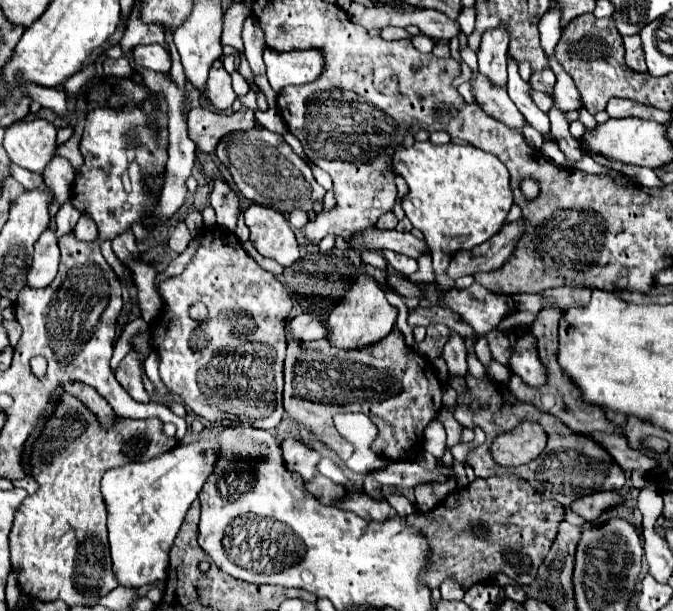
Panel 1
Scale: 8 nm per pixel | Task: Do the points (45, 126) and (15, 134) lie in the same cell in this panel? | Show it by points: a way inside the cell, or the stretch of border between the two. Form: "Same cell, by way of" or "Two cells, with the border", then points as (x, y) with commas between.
Same cell, by way of (35, 128)

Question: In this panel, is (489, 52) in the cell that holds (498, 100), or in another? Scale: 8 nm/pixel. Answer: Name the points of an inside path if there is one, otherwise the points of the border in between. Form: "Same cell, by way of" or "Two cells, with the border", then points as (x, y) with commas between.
Two cells, with the border (479, 70), (481, 74), (485, 75), (485, 78), (489, 79), (489, 82), (493, 83), (493, 86), (504, 86), (505, 84), (507, 84)

